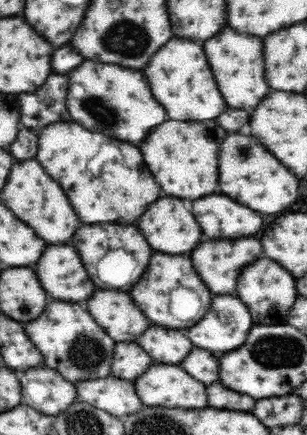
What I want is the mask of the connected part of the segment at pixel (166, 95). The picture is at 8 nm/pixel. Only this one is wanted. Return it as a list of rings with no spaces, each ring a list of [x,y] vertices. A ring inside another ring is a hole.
[[[171,39],[163,49],[159,49],[159,53],[151,57],[151,63],[145,67],[145,73],[155,93],[155,99],[167,109],[169,119],[205,121],[219,117],[227,109],[227,103],[215,83],[205,49],[195,41]]]

